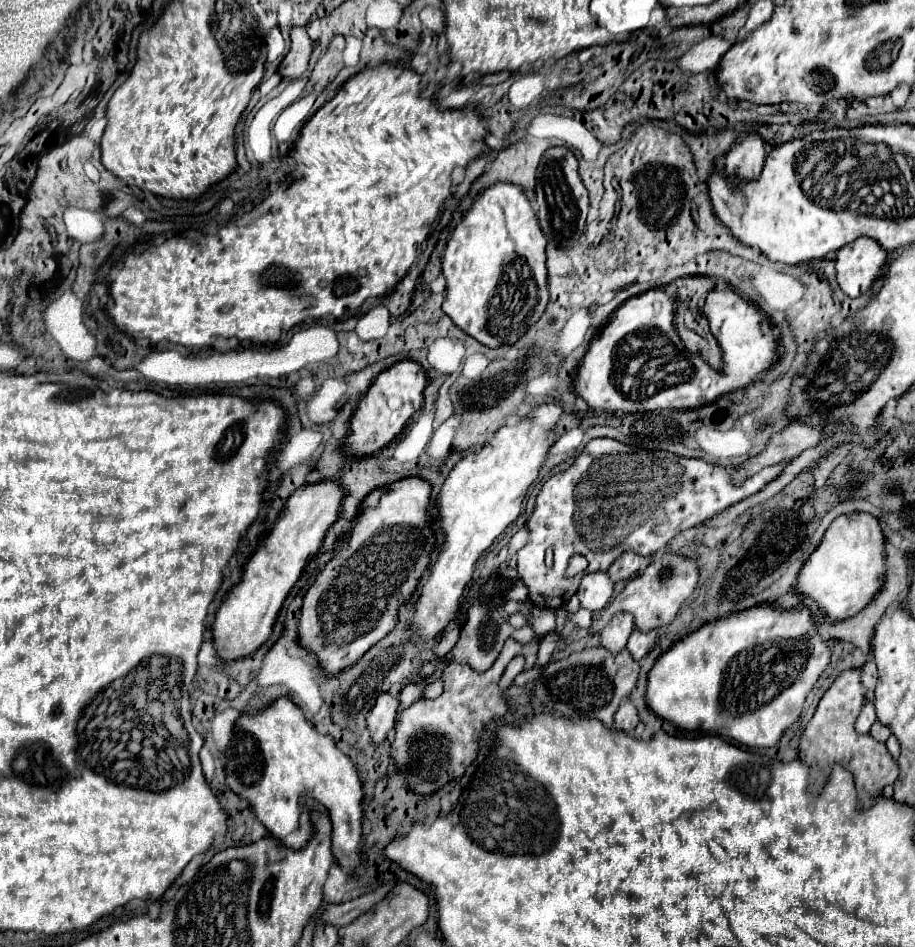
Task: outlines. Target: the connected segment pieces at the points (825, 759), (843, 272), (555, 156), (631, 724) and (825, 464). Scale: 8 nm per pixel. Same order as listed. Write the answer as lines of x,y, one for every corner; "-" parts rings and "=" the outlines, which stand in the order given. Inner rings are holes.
848,669
844,671
832,687
824,693
820,699
814,717
806,725
798,751
802,763
812,767
812,785
810,791
818,793
822,785
822,773
832,765
838,763
844,769
848,769
854,775
856,791
860,797
860,803
872,805
872,797
882,793
884,785
892,785
898,777
898,765
888,755
884,743
874,741
870,735
860,735
854,731
854,723
860,715
864,705
864,687
862,687
862,669
=
858,237
836,253
836,279
840,289
850,297
864,295
876,281
888,251
874,239
=
550,147
540,159
536,173
536,213
544,235
558,247
580,241
588,213
588,191
578,175
578,161
568,147
=
624,699
614,715
614,727
620,729
620,731
626,731
626,733
632,733
634,727
638,725
638,711
634,707
634,703
630,699
=
842,443
836,451
832,451
832,455
828,455
818,467
816,467
816,471
814,471
814,477
816,477
816,487
822,487
824,485
824,481
828,479
828,475
832,473
832,469
846,457
846,453
848,453
848,449
850,449
852,445
850,443

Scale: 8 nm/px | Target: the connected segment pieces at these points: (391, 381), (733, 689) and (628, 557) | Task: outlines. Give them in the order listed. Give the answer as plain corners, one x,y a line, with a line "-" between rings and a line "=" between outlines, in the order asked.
408,359
398,361
396,365
380,373
380,377
374,379
370,389
358,403
358,409
354,411
350,423
350,435
344,441
346,451
356,457
364,457
390,445
394,437
404,431
408,421
414,417
414,413
422,409
422,397
426,387
428,387
428,375
416,361
=
766,603
756,605
702,625
662,653
648,673
646,703
658,717
680,729
728,737
746,747
774,747
784,731
800,717
808,691
830,665
830,655
830,645
818,633
808,607
780,609
=
628,549
610,565
608,575
612,577
614,583
618,583
618,581
634,577
640,571
640,565
642,565
642,557
638,553
634,553
632,549

